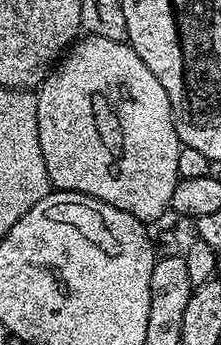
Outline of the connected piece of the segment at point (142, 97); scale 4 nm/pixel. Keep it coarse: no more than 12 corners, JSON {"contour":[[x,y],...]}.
{"contour":[[79,37],[37,87],[51,187],[147,224],[183,145],[130,45]]}

